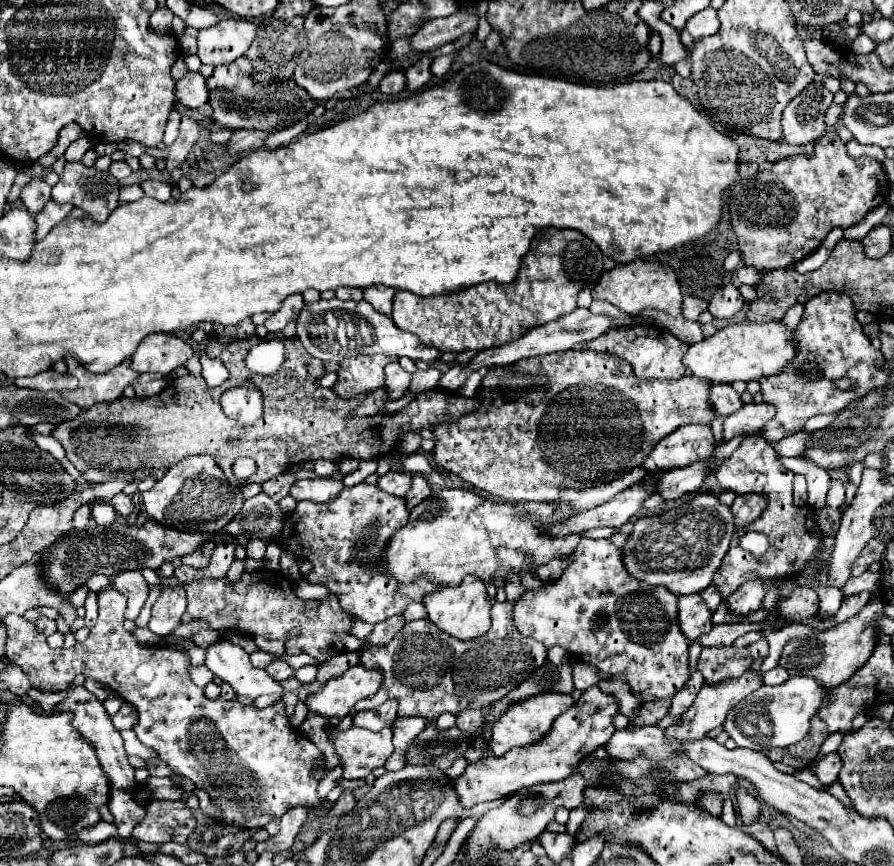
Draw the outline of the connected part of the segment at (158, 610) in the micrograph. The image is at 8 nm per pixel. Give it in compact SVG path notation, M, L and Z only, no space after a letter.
M165 587L157 603L153 605L147 629L159 637L169 637L175 631L175 627L181 625L181 615L185 613L185 607L185 589Z

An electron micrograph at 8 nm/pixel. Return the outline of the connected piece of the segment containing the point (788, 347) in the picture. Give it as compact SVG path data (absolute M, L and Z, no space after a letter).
M781 321L769 323L737 323L727 325L717 331L713 337L707 337L699 343L689 345L689 351L683 357L685 369L701 379L715 383L733 383L733 381L751 381L765 375L777 375L781 369L793 361L793 331L787 329Z

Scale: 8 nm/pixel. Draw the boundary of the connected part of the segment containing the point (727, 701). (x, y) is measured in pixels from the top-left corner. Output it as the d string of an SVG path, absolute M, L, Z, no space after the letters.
M747 669L741 677L737 679L727 679L727 681L721 681L719 685L703 685L693 701L693 705L681 715L681 721L677 725L671 725L665 731L665 737L667 739L677 739L677 741L697 741L697 739L703 739L707 735L707 729L715 729L715 727L721 727L729 709L733 709L741 699L745 699L749 693L753 693L755 689L761 687L761 671L753 671L753 669Z

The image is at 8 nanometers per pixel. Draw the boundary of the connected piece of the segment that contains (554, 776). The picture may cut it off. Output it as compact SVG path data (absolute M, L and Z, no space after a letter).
M597 685L587 689L581 695L581 699L573 703L569 711L557 717L553 729L549 729L549 733L541 741L511 749L503 757L489 755L485 759L479 759L477 763L469 763L465 773L453 783L461 805L473 807L477 803L497 801L525 787L533 787L537 783L561 781L569 777L579 767L579 761L587 755L587 749L597 749L609 741L609 737L615 733L613 719L617 713L619 713L619 701L613 695L601 693Z

